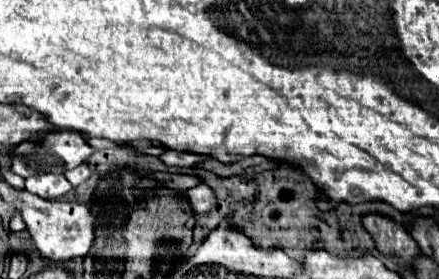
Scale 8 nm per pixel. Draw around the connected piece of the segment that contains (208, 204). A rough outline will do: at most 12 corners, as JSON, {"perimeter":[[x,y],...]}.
{"perimeter":[[198,184],[184,192],[194,212],[208,212],[216,206],[210,186]]}

